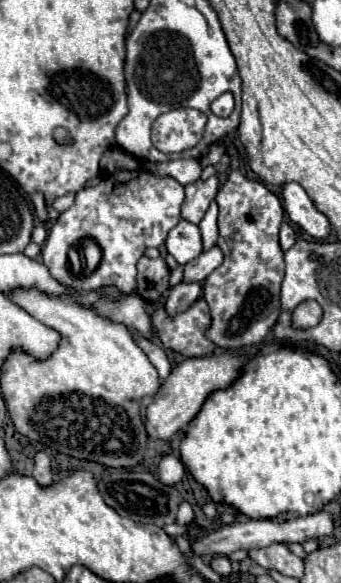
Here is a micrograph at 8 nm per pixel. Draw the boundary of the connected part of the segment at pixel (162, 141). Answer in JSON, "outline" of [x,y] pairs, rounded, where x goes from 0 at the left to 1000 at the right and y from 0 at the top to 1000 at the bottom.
{"outline":[[[519,185],[490,196],[472,196],[455,206],[449,247],[472,261],[519,264],[548,254],[566,254],[601,223],[607,199],[572,185]]]}

